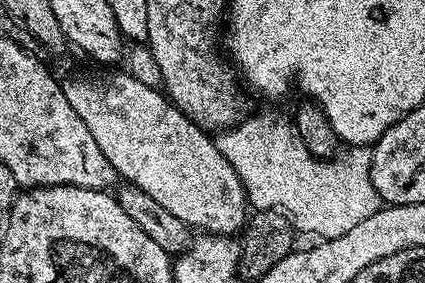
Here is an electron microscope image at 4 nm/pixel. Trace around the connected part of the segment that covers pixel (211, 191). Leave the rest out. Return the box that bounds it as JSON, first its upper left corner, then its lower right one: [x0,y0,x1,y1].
[61,68,248,235]

